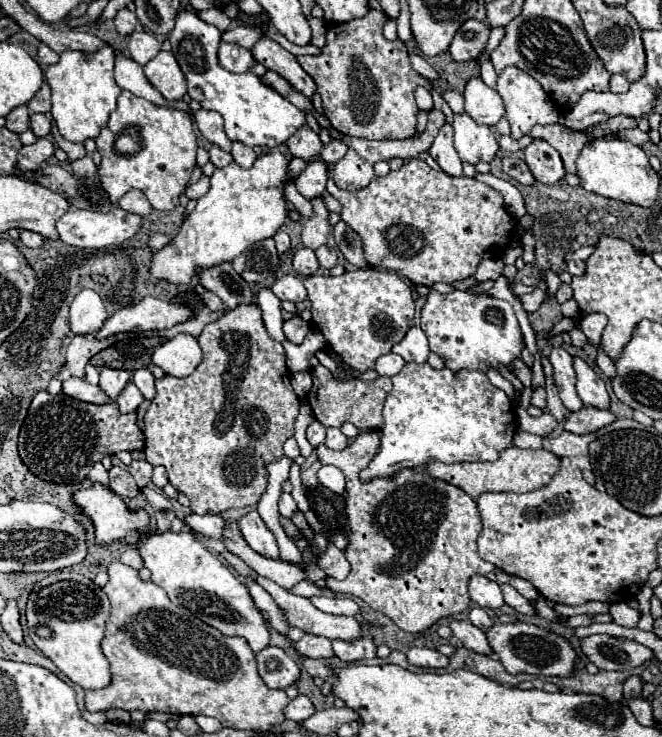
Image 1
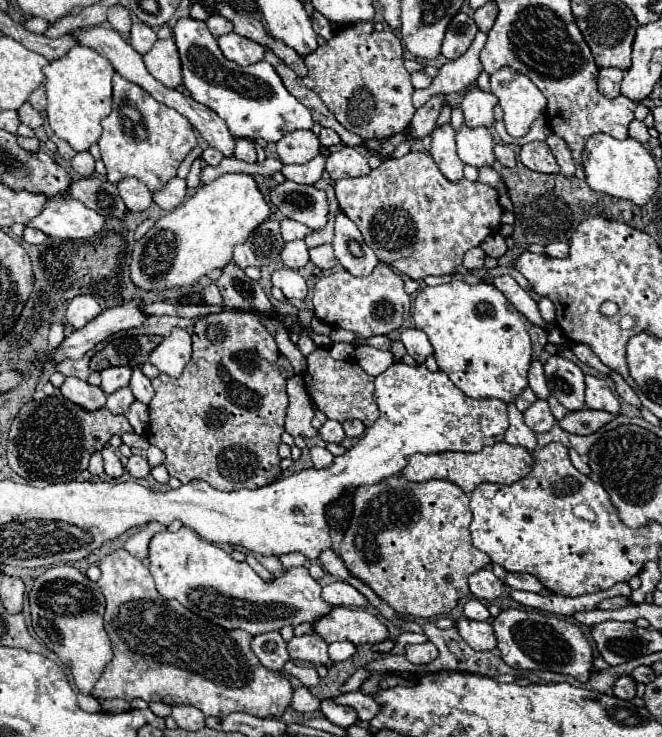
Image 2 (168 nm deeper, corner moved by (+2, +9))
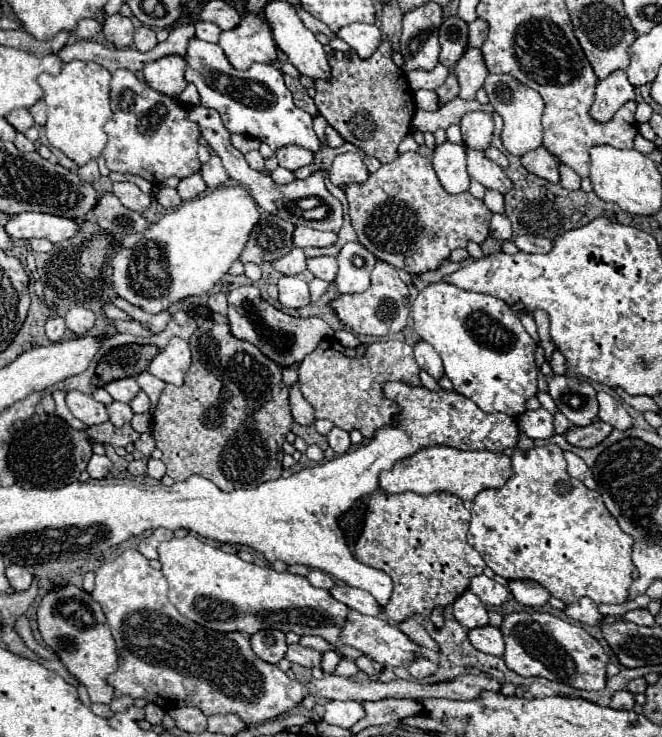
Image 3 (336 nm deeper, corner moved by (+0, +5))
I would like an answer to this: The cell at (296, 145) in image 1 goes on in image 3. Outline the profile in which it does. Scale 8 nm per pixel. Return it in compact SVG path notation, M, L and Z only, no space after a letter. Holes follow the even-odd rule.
M287 145L287 147L281 147L277 153L277 161L281 167L289 169L289 171L295 171L295 169L301 169L305 165L311 165L313 163L313 153L301 149L299 145Z

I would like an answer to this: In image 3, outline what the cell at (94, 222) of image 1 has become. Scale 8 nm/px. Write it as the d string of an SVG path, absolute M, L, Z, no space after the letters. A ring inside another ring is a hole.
M21 213L21 215L13 215L5 223L5 231L13 239L21 239L21 241L43 237L51 243L61 243L61 241L71 239L79 231L79 225L75 221L57 217L57 215Z

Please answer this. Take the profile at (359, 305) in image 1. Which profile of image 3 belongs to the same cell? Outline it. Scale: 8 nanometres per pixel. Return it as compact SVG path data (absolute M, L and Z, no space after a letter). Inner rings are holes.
M377 263L373 273L371 273L371 287L367 291L337 297L331 305L333 305L335 313L339 315L339 319L349 329L353 329L355 333L385 337L385 335L393 335L393 333L403 331L403 327L407 325L409 289L407 289L405 281L399 277L399 271L393 265Z

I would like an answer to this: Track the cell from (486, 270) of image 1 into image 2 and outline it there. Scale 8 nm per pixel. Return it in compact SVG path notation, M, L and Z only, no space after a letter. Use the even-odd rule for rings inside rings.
M473 247L465 253L465 259L463 259L463 267L467 271L473 271L473 269L483 269L485 267L485 251L481 247Z

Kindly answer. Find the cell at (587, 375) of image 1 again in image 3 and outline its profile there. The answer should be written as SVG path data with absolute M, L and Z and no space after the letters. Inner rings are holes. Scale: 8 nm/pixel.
M599 393L597 395L599 401L599 419L613 425L619 431L627 431L633 427L633 419L629 417L629 413L623 409L623 405L611 397L609 393Z

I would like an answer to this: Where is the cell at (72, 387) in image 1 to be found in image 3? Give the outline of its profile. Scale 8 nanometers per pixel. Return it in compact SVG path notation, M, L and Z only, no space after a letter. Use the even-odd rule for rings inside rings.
M81 391L67 393L67 407L71 409L71 413L77 419L81 419L87 425L99 425L109 419L105 405L95 401L91 395L81 393Z

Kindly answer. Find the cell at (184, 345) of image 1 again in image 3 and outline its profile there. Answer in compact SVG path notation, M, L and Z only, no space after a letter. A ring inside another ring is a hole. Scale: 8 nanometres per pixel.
M173 337L169 345L155 355L155 359L149 365L149 373L157 379L171 383L171 385L183 385L183 377L191 365L191 353L187 341Z

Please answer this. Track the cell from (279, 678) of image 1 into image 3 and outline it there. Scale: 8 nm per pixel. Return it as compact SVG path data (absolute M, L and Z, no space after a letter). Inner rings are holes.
M261 629L251 635L251 647L267 663L279 663L285 657L285 633L279 629Z

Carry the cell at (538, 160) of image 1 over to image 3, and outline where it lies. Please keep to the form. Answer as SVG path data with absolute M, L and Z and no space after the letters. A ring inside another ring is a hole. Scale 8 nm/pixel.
M537 147L537 149L529 151L529 153L525 153L521 157L521 163L529 173L533 173L533 175L537 175L541 179L547 179L549 183L559 183L557 163L555 163L553 155L545 147Z

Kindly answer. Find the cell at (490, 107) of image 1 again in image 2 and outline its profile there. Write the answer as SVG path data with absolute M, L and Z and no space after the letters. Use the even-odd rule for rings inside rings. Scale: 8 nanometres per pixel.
M471 85L465 93L465 99L461 103L465 125L479 127L479 125L493 125L493 107L497 105L497 97L491 91L483 91L477 85Z

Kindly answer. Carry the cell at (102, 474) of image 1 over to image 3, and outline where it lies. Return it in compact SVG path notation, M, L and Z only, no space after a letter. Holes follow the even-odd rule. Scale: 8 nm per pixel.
M93 455L87 463L87 471L93 479L105 479L109 475L111 467L113 467L113 463L107 455Z

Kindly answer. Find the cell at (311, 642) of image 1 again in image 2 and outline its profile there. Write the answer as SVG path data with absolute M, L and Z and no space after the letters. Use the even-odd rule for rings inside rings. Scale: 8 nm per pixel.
M309 633L309 635L295 635L289 643L289 655L291 659L299 659L303 663L313 663L313 665L331 665L331 659L329 659L329 653L327 653L327 643L315 635L315 633Z

